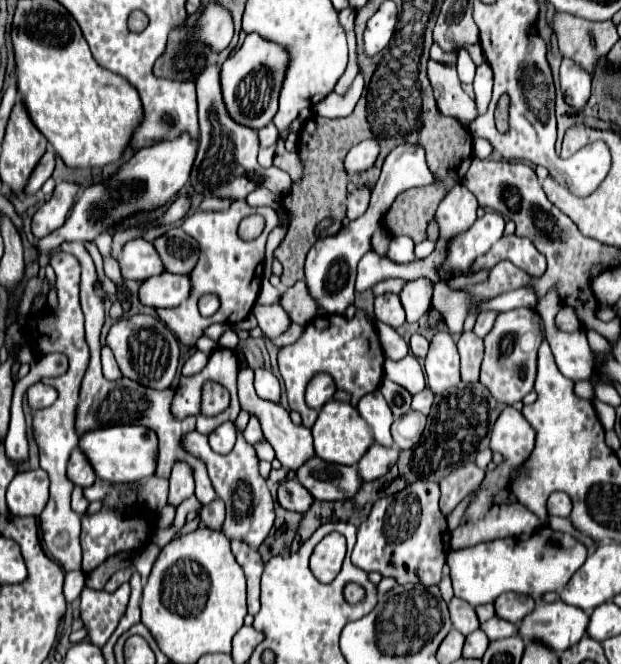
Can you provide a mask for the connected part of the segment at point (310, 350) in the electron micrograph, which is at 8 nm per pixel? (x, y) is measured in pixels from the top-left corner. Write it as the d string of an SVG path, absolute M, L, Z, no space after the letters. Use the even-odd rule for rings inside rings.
M356 310L354 318L344 318L338 314L318 314L310 324L306 324L302 336L290 344L280 348L278 352L278 370L286 386L286 398L290 410L300 412L302 424L312 428L318 413L304 404L304 392L312 376L326 372L334 378L334 384L338 390L348 392L354 406L358 400L370 392L374 392L382 382L382 364L384 364L384 352L376 334L376 326L366 318L368 314L364 310Z

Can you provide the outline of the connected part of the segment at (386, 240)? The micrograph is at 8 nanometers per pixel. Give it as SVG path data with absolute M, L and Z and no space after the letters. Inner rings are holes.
M381 227L371 238L371 244L376 252L380 255L385 255L390 243L390 237L387 231Z

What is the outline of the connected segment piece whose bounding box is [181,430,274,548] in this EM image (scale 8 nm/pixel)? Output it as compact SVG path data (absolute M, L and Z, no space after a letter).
M237 431L234 448L230 454L216 454L208 441L208 436L200 432L188 432L182 436L182 446L192 456L202 460L206 464L208 476L212 480L212 486L226 502L226 520L222 524L222 532L228 540L242 540L244 544L258 548L266 536L272 530L274 524L274 500L270 496L270 490L266 486L266 480L258 472L258 456L252 444L246 444L243 433Z

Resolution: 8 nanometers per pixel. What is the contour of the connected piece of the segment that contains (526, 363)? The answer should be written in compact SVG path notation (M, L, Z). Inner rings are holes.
M516 308L510 312L502 312L496 318L494 328L484 338L486 354L480 370L480 382L492 392L496 400L514 404L520 402L534 388L536 356L544 338L544 322L534 308Z

